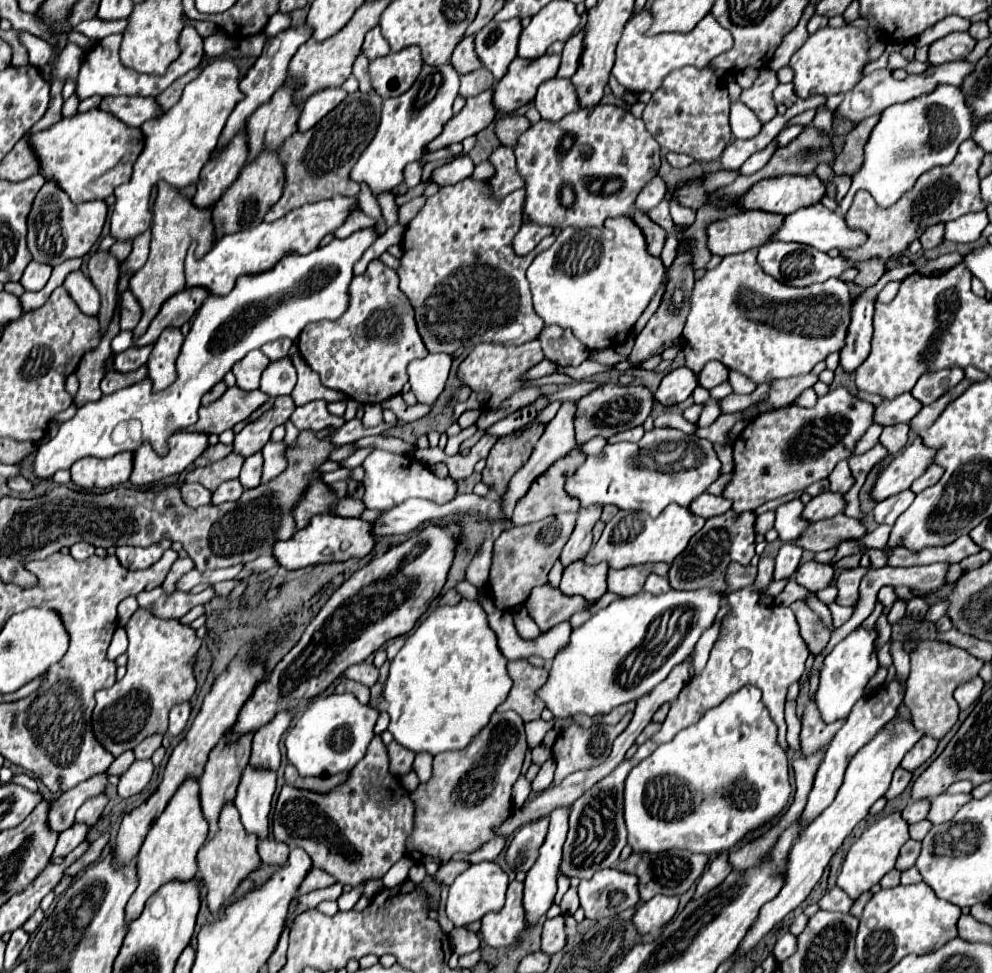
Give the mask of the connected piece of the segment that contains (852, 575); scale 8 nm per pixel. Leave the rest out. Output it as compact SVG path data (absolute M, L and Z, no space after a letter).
M859 566L855 569L842 570L836 576L836 580L834 580L834 584L838 588L838 600L836 600L836 604L850 606L850 608L856 606L856 602L860 598L859 584L868 570L869 568Z

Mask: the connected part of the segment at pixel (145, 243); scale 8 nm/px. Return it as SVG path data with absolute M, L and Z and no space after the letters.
M150 230L142 232L138 240L134 240L132 252L126 262L120 264L120 270L140 270L148 260L148 246L150 246Z

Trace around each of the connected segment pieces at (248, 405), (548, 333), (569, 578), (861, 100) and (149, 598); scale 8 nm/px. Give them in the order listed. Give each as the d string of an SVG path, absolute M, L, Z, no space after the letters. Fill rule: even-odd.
M232 386L224 392L218 402L210 406L202 406L198 412L198 422L194 428L186 432L206 432L206 434L222 434L224 430L234 428L238 422L246 420L256 408L260 408L268 396L260 390L244 392L238 386Z
M544 326L540 336L544 358L558 366L580 366L588 358L588 350L572 336L570 330L558 326Z
M582 560L574 562L562 574L560 590L564 596L582 596L586 600L586 608L590 608L590 604L606 594L606 572L606 564L586 566Z
M962 60L962 62L946 62L946 64L938 66L938 68L930 66L924 74L920 74L920 76L908 76L906 80L894 80L888 68L876 70L876 72L872 72L872 74L864 76L864 78L858 82L858 86L854 86L854 90L846 92L846 98L844 98L844 102L840 104L840 108L838 108L836 112L842 114L842 118L848 118L848 120L852 120L854 124L858 124L858 122L862 122L862 120L868 118L868 116L874 116L874 114L884 112L884 110L886 110L888 106L892 106L892 104L900 104L900 102L906 102L906 100L914 100L914 98L918 98L918 96L924 96L924 92L932 92L938 84L962 86L962 80L964 80L970 72L974 72L974 64L964 62L964 60Z
M156 588L150 592L138 594L138 604L140 608L150 610L158 618L182 618L188 610L192 610L198 604L206 604L212 598L214 598L212 588L206 588L200 594L190 594L190 592L164 594L162 588Z

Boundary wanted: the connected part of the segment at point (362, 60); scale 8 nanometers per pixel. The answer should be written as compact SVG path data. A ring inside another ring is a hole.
M364 54L358 56L356 64L354 64L354 72L352 72L358 80L360 80L360 90L362 92L372 92L372 84L370 84L370 74L368 74L368 60Z

